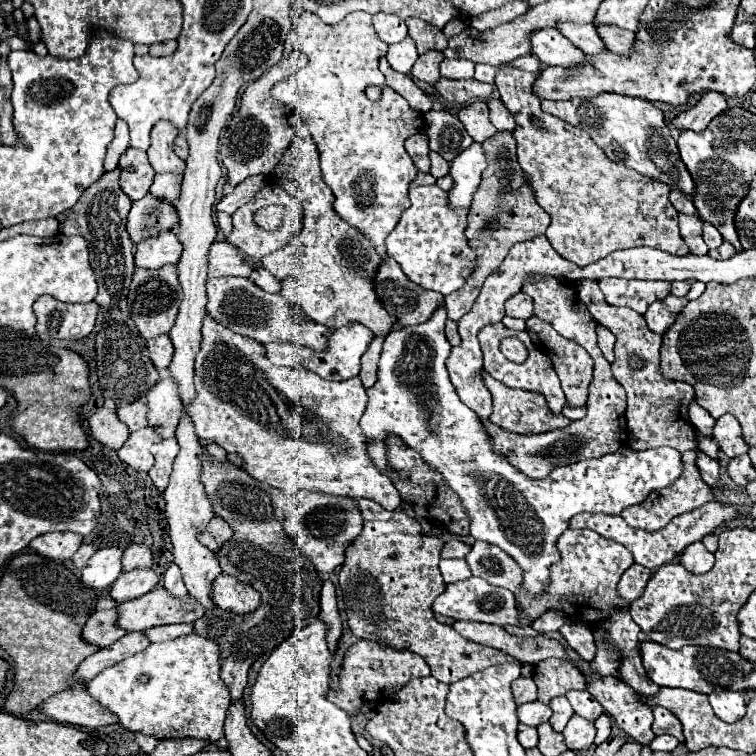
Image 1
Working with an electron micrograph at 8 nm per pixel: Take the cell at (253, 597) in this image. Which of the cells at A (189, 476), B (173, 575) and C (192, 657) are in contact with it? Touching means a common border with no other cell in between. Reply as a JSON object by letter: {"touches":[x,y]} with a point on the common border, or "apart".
{"A":{"touches":[210,590]},"B":"apart","C":"apart"}

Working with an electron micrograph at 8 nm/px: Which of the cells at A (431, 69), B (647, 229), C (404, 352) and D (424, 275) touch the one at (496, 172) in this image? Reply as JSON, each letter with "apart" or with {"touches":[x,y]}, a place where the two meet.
{"A":"apart","B":{"touches":[529,184]},"C":{"touches":[446,311]},"D":{"touches":[472,248]}}

